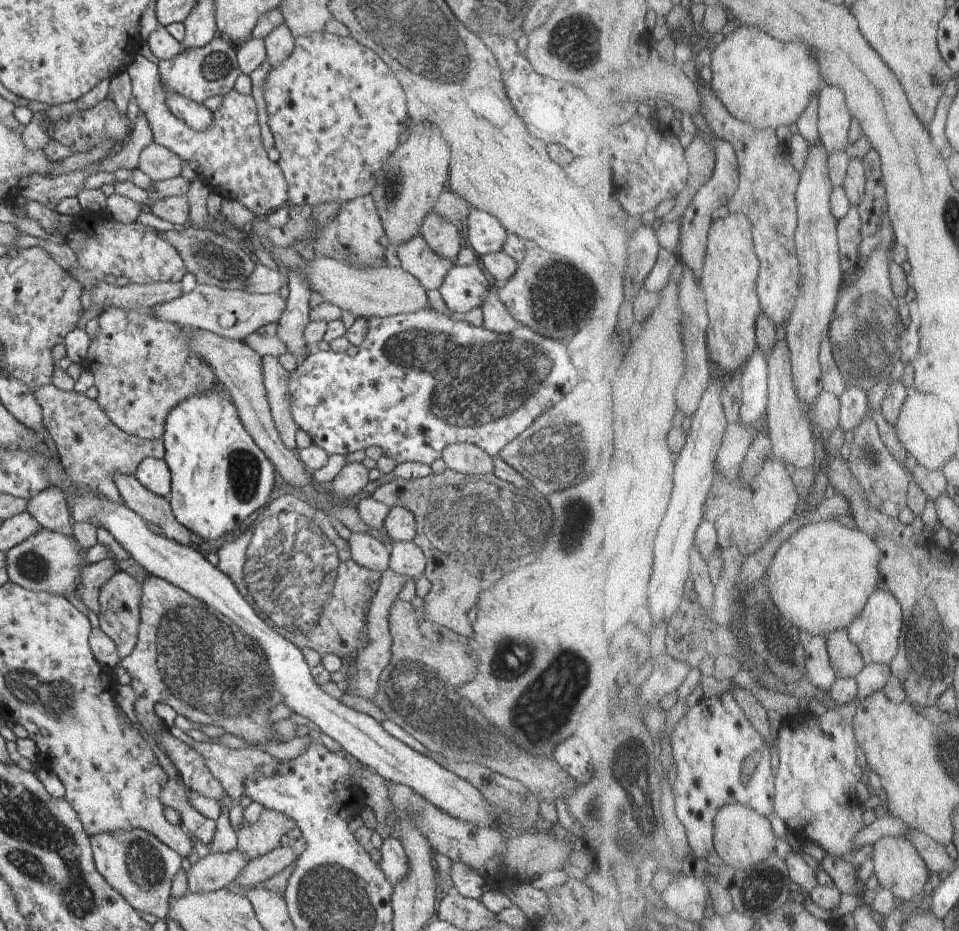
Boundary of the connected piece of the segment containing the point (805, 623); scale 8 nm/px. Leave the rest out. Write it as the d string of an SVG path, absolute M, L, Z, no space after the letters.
M837 519L820 521L796 533L773 560L767 576L770 579L773 597L789 622L806 633L828 637L834 631L849 629L862 616L870 599L880 590L884 578L885 553L871 534L859 526L850 528Z

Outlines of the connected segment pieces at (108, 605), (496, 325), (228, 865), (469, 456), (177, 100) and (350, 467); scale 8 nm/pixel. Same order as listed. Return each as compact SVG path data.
M120 567L106 584L103 584L100 591L100 619L101 629L114 640L117 652L121 659L126 658L134 652L134 647L138 642L139 626L141 623L141 580L136 579L136 575Z
M490 285L486 291L481 309L484 316L484 328L494 333L506 334L511 330L519 328L520 323L516 322L508 312L505 304L499 297L500 285Z
M238 848L227 853L209 852L196 866L191 867L189 875L196 880L188 878L188 888L195 893L224 889L247 864Z
M450 443L442 459L448 469L472 477L490 476L495 467L493 457L473 443Z
M167 88L164 90L170 112L178 120L184 121L186 126L192 130L204 131L212 124L213 112L206 105L188 100L178 93L168 91Z
M346 462L328 489L336 498L350 501L351 496L358 494L368 484L368 473L369 470L363 463Z

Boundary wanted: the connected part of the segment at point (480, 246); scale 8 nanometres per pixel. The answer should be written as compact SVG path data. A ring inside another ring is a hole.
M473 210L464 225L468 228L468 242L480 258L503 250L509 233L493 214Z

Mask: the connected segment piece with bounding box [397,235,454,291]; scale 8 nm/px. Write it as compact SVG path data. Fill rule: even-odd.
M420 235L400 245L397 255L401 267L417 278L427 291L439 289L448 271L454 266L452 261L436 254Z

